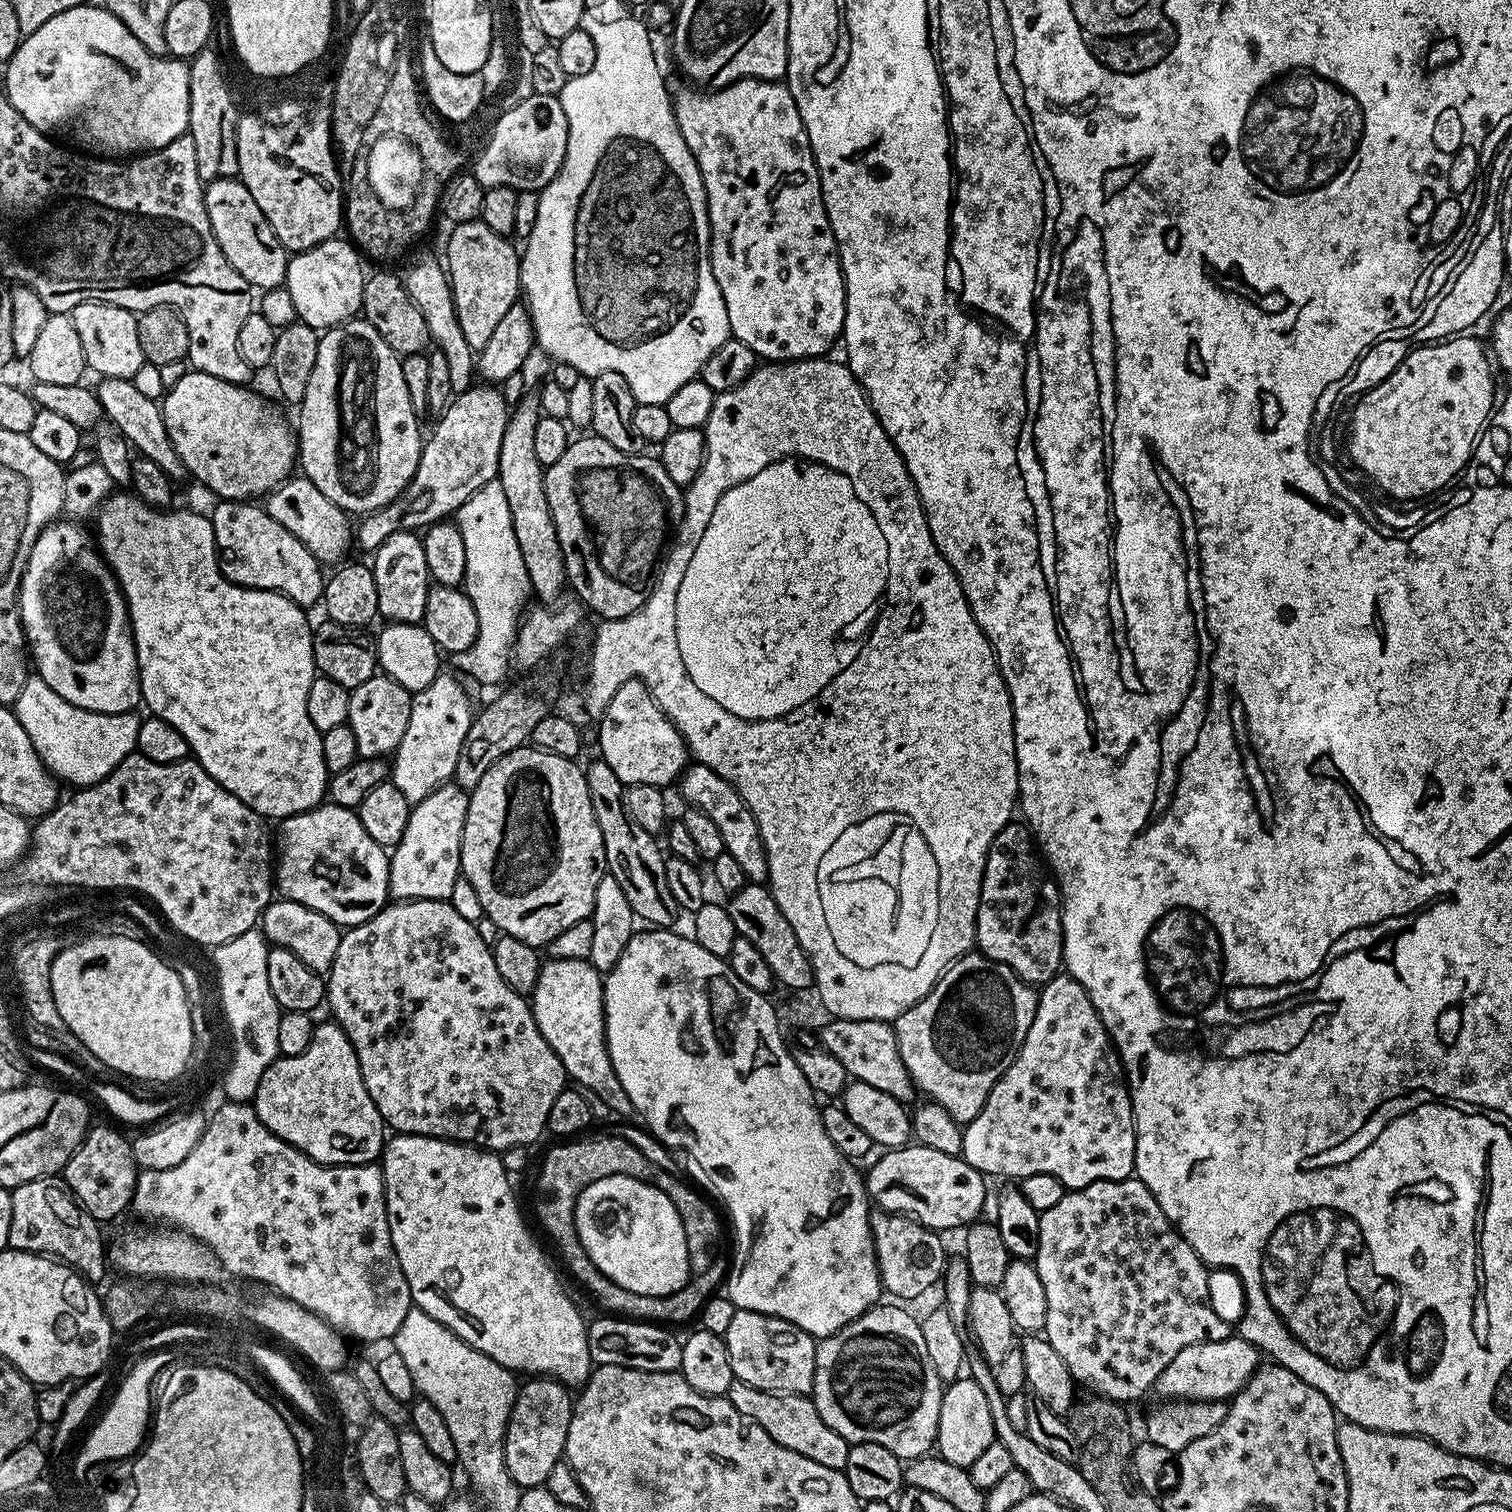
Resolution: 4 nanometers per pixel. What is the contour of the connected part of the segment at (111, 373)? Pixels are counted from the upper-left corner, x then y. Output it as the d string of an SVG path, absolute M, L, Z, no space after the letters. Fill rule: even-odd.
M91 300L74 306L70 313L74 330L78 330L78 339L82 342L82 354L85 365L97 372L100 378L122 378L131 380L145 364L142 346L138 342L137 313L122 306Z

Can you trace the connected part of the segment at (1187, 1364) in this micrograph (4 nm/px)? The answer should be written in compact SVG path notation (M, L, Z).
M1229 1338L1218 1342L1186 1346L1186 1350L1182 1350L1182 1354L1178 1354L1178 1358L1174 1358L1174 1362L1170 1362L1170 1366L1166 1366L1166 1370L1156 1380L1154 1388L1157 1393L1160 1391L1164 1395L1161 1397L1173 1400L1218 1400L1224 1402L1235 1396L1244 1387L1244 1383L1256 1373L1256 1369L1260 1367L1261 1363L1261 1353L1249 1340Z

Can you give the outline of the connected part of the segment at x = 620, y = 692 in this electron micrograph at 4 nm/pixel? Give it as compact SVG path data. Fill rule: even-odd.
M632 679L622 686L610 698L610 702L602 711L600 720L600 752L599 755L618 774L618 778L626 786L629 784L645 784L663 789L664 784L675 785L682 773L690 764L690 753L682 734L676 728L675 719L667 716L658 706L658 702L650 694L648 687L640 680Z

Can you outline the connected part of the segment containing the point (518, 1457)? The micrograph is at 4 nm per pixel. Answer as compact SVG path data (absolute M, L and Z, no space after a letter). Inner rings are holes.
M559 1379L525 1380L528 1381L519 1385L504 1439L504 1461L508 1473L521 1489L541 1487L547 1481L550 1470L561 1463L574 1407L573 1393L568 1393L569 1389Z

